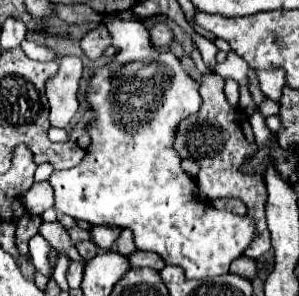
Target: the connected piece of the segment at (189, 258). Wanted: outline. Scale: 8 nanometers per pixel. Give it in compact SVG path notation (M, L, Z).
M112 16L104 18L110 30L112 44L118 50L116 58L104 64L90 80L88 102L96 114L96 124L90 128L92 144L84 160L70 170L56 170L50 184L56 194L56 210L90 226L120 226L134 232L138 250L160 254L166 264L182 266L188 278L200 280L228 272L228 266L238 258L254 238L254 224L248 216L236 216L228 210L216 210L194 198L196 182L180 168L180 156L172 150L176 126L182 118L198 112L202 100L198 84L188 78L180 60L172 52L158 52L148 42L148 30L140 22L122 22Z

